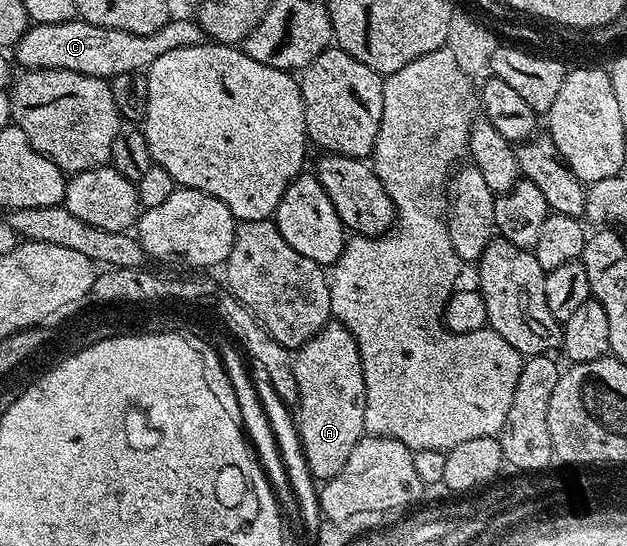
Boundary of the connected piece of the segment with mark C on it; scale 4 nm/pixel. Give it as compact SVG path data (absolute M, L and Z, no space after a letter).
M84 19L65 20L59 24L34 24L23 34L16 45L18 60L26 70L39 68L59 68L88 76L98 76L109 81L111 76L125 72L142 72L149 69L160 54L168 54L168 50L184 50L188 46L200 46L207 43L208 37L197 19L171 20L160 30L147 36L133 36L130 32L112 30L104 26L90 24Z

